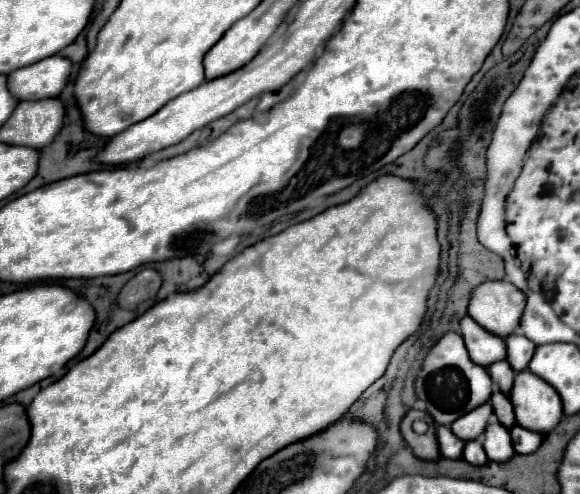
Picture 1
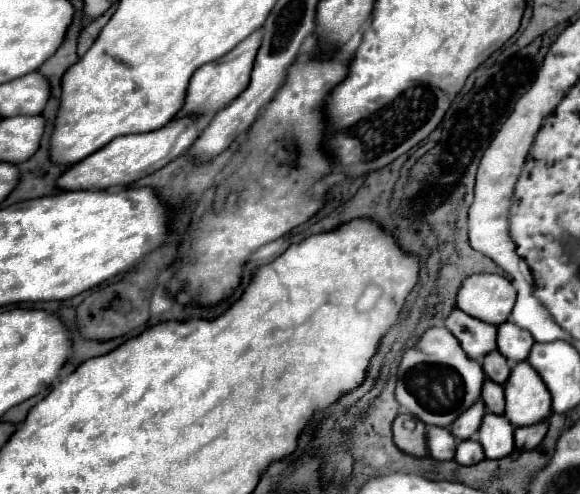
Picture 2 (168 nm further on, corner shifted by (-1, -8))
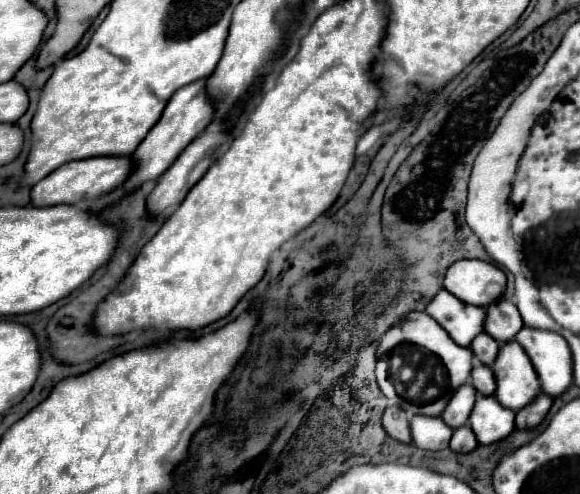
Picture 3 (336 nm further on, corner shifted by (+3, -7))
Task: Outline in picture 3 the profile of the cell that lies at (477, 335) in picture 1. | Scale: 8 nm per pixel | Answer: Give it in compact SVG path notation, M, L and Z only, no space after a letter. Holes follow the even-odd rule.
M445 289L439 291L435 299L427 305L427 313L461 347L469 347L469 343L481 331L485 331L485 309L461 303L455 295Z

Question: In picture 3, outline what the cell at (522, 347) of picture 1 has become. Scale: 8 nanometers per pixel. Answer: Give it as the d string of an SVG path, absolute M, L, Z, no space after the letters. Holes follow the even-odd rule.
M499 299L497 303L489 305L485 331L499 345L513 341L517 331L521 331L521 327L523 327L523 321L521 321L521 315L513 303L509 303L507 299Z

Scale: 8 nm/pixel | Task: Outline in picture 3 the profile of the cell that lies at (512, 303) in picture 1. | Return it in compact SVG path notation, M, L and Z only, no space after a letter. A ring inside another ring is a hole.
M463 259L453 263L445 275L445 289L463 303L471 303L475 307L489 307L505 293L505 273L485 261L479 259Z

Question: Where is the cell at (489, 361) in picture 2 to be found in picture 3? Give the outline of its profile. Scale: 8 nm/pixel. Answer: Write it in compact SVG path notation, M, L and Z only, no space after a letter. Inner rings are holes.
M487 333L477 335L477 339L473 339L473 343L471 343L471 351L473 351L477 363L483 363L487 367L491 367L495 363L497 349L499 349L499 343L493 341L493 337Z

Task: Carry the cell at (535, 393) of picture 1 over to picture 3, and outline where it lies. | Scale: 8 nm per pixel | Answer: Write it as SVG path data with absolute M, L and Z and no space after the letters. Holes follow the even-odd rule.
M517 341L501 345L497 361L491 369L497 381L495 399L503 407L509 407L517 413L533 403L537 395L541 395L541 381L537 379L529 357Z

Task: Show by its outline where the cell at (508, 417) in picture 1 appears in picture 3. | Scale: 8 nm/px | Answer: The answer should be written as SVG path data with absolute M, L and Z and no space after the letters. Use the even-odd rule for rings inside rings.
M475 365L473 373L471 373L471 383L477 389L477 393L481 393L481 395L493 395L495 393L495 379L493 379L493 371L489 367Z

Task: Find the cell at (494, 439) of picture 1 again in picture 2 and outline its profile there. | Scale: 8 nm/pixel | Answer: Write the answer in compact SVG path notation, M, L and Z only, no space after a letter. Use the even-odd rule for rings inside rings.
M487 412L479 432L477 432L477 440L485 450L485 456L489 460L497 460L497 458L505 458L515 450L513 444L513 424L509 424L509 420L505 420L505 416L501 414L493 414Z

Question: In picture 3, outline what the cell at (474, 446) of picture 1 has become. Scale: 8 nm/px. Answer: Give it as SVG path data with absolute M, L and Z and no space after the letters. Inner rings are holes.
M463 425L457 431L453 431L453 437L451 437L451 451L453 453L471 453L477 449L477 445L479 443L477 443L471 427Z

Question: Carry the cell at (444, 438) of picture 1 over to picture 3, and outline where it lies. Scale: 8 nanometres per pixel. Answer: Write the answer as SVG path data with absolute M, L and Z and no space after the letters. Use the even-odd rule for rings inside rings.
M415 415L411 419L411 439L419 449L425 451L441 451L449 447L453 429L445 427L445 423L437 419L429 419L425 415Z

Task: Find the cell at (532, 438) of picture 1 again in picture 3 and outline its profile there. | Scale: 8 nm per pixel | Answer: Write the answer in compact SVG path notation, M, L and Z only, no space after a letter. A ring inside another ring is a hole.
M541 393L531 405L527 405L527 407L521 409L521 411L517 411L515 427L517 427L517 429L533 429L533 427L537 427L537 425L545 419L545 415L547 415L551 403L553 403L553 399L547 397L545 393Z

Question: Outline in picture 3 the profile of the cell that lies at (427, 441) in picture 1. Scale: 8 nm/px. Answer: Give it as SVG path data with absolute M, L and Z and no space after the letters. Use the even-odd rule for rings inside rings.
M397 405L385 409L383 427L389 433L389 437L393 437L393 439L397 439L401 443L411 443L411 431L409 431L407 415Z

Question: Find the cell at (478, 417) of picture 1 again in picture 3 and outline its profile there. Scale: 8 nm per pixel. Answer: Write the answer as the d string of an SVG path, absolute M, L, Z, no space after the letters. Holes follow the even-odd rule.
M465 383L463 387L457 389L457 393L453 395L453 399L449 401L447 409L443 411L441 419L451 427L451 429L459 429L461 425L467 425L469 421L469 415L473 411L473 405L475 405L475 397L477 397L477 391Z

